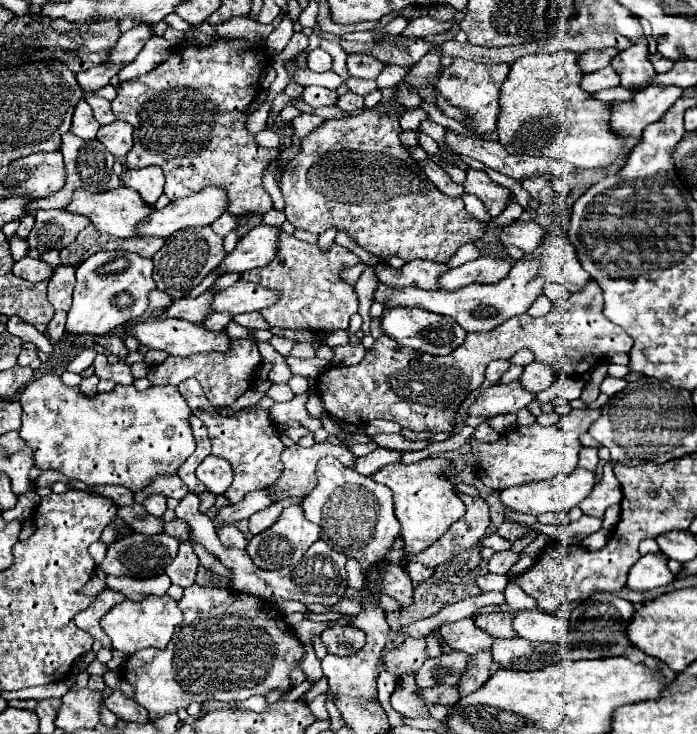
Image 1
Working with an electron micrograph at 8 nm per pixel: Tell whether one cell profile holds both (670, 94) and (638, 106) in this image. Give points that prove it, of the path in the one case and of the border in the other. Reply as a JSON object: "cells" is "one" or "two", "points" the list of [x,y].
{"cells":"one","points":[[654,102]]}

